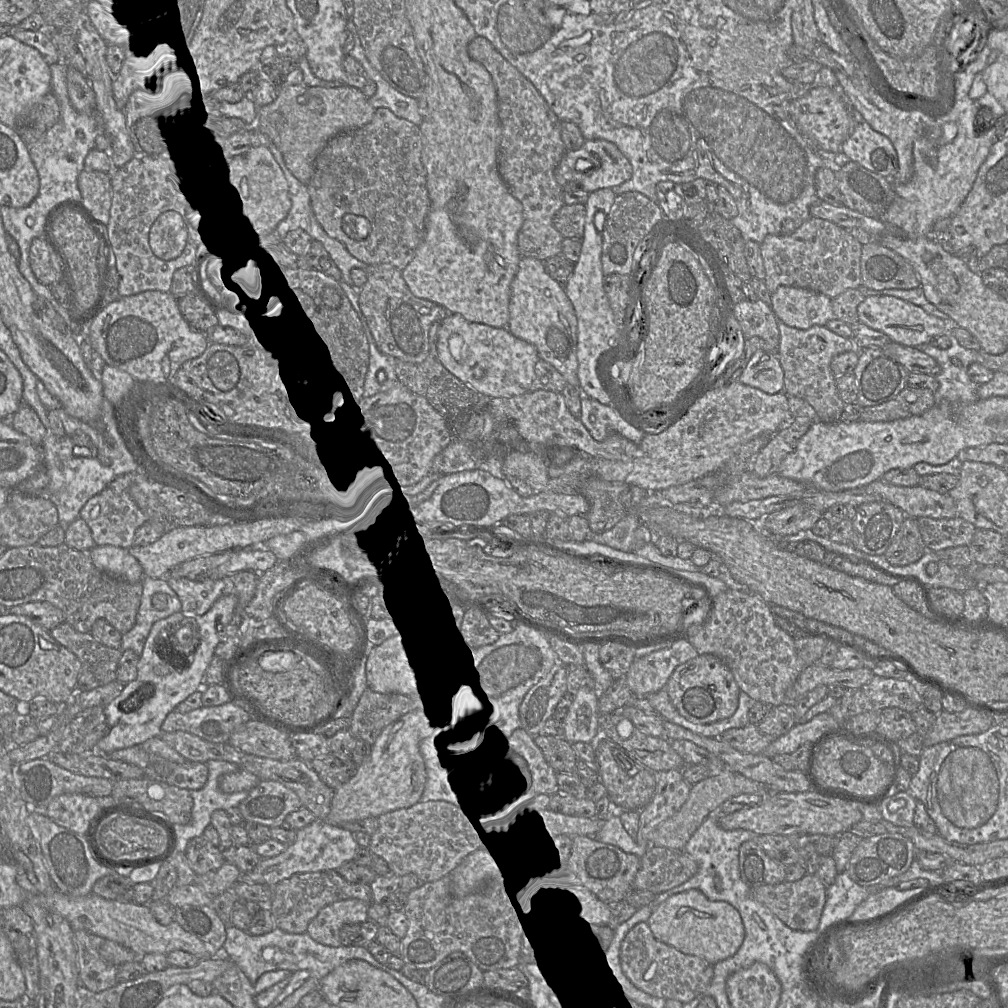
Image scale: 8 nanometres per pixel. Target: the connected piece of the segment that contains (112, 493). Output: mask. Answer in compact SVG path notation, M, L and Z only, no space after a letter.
M133 474L118 476L82 507L79 518L90 528L96 546L112 545L123 549L133 546L136 530L147 521L147 516L129 494L133 482Z

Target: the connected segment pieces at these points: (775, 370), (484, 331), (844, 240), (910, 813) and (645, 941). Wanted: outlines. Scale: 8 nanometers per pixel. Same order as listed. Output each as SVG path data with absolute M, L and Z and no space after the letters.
M756 351L738 381L767 394L784 391L784 371L776 353Z
M450 313L437 333L437 353L443 366L484 397L512 397L529 391L539 359L537 348L511 334L507 327L492 326Z
M810 217L791 235L767 235L760 244L767 290L772 294L779 286L804 288L833 299L848 289L862 287L861 255L863 245L845 229L824 219Z
M899 791L885 798L878 805L882 820L891 822L902 829L914 825L916 799L907 791Z
M647 922L633 926L625 935L619 949L619 966L624 977L641 992L654 997L687 1003L701 995L711 984L713 965L704 959L688 955L658 941Z

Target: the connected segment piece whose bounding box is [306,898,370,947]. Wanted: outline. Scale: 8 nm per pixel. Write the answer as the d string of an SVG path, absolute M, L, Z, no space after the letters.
M356 898L333 902L323 907L307 927L307 933L316 942L339 947L340 931L347 924L367 921L369 903Z

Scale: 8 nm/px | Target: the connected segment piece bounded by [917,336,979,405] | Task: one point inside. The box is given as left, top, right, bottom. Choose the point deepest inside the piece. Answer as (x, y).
(955, 385)

